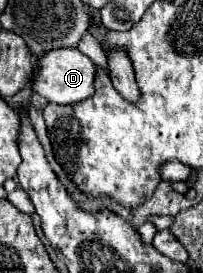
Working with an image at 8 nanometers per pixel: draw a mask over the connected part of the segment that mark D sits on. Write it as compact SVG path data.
M60 48L44 52L36 62L36 74L32 76L32 92L44 96L48 102L74 104L94 94L94 62L78 48Z

